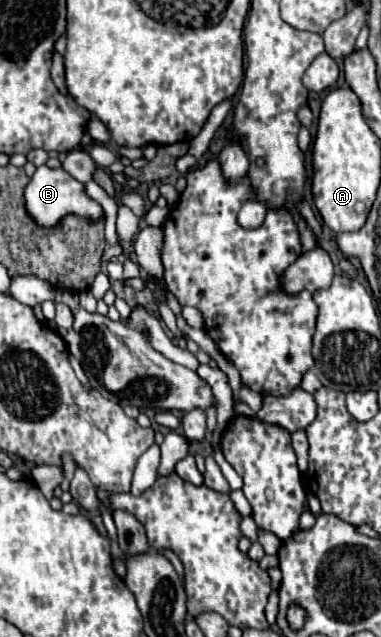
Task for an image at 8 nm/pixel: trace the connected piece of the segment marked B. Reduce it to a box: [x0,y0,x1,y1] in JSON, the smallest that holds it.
[24,165,102,227]

